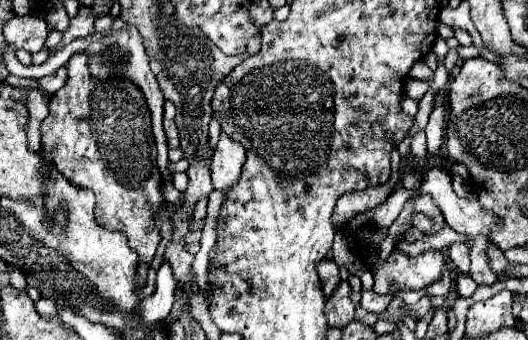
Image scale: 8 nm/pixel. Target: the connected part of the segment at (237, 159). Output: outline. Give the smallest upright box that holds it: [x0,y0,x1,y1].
[212,132,246,192]

